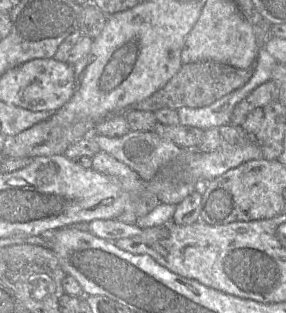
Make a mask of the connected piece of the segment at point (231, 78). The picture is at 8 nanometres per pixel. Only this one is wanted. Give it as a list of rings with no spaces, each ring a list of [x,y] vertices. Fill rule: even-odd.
[[[257,60],[247,69],[239,69],[215,61],[184,64],[179,72],[163,88],[147,99],[131,105],[126,110],[137,109],[155,112],[162,108],[178,110],[181,107],[201,108],[208,106],[221,97],[245,85],[253,75],[256,64]]]

